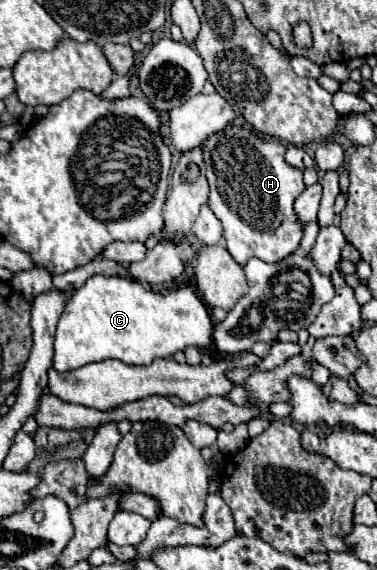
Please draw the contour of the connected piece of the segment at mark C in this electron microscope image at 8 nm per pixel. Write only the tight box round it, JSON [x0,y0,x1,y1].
[53,274,213,372]

